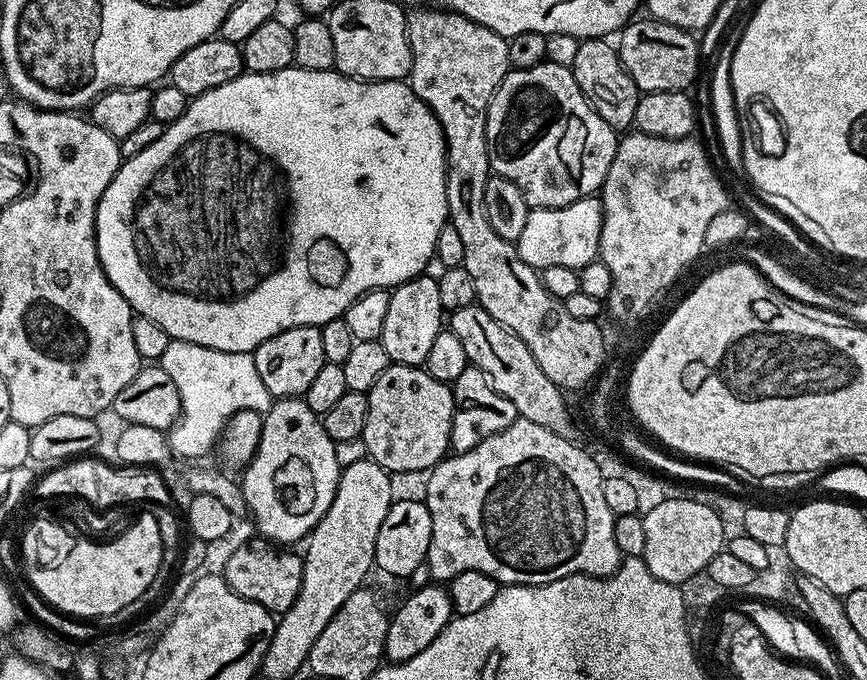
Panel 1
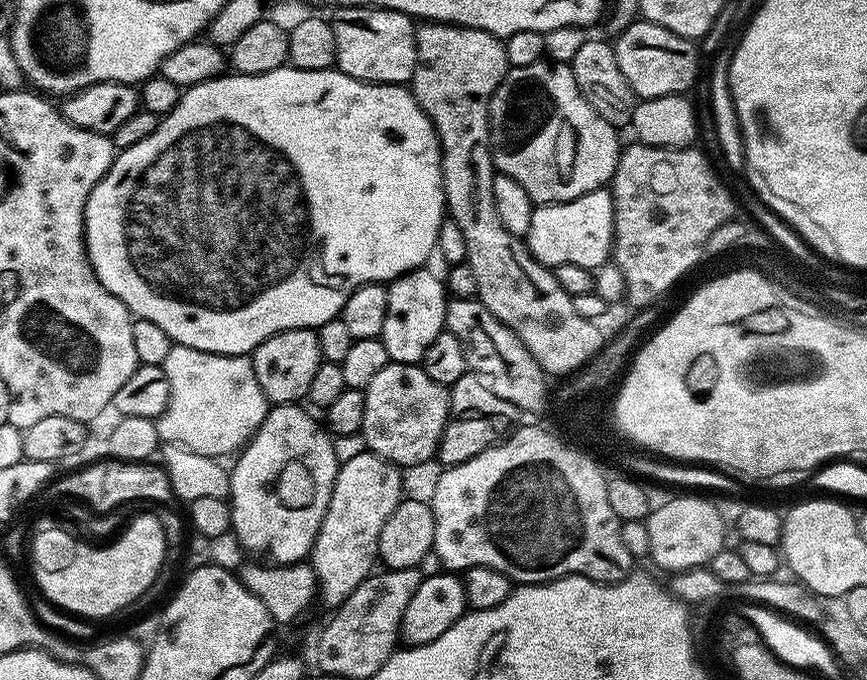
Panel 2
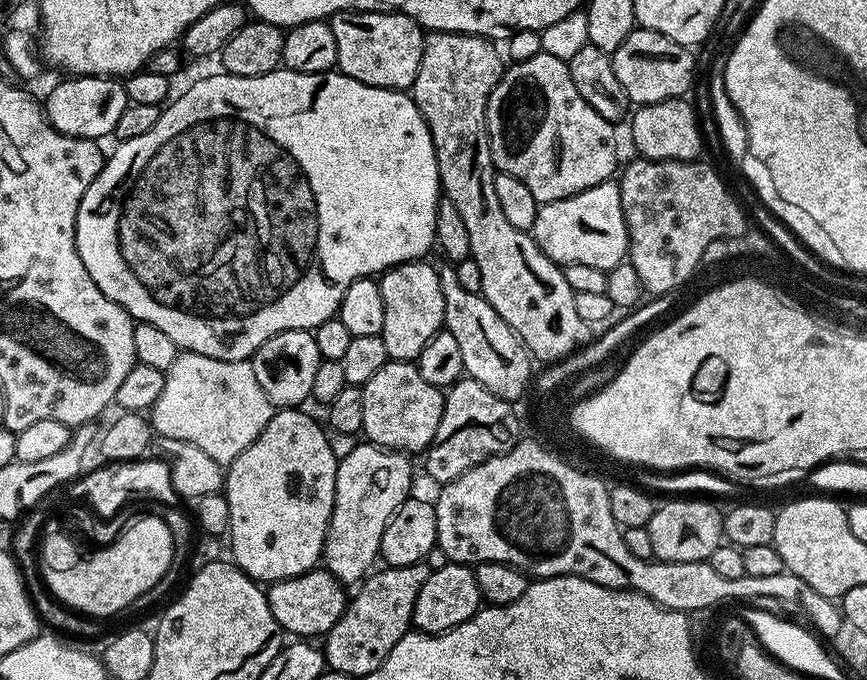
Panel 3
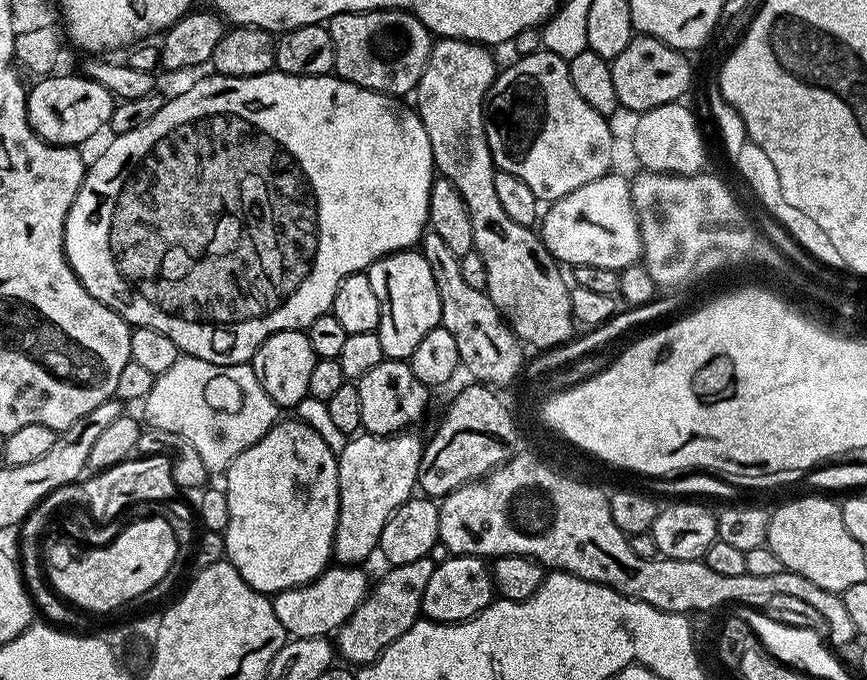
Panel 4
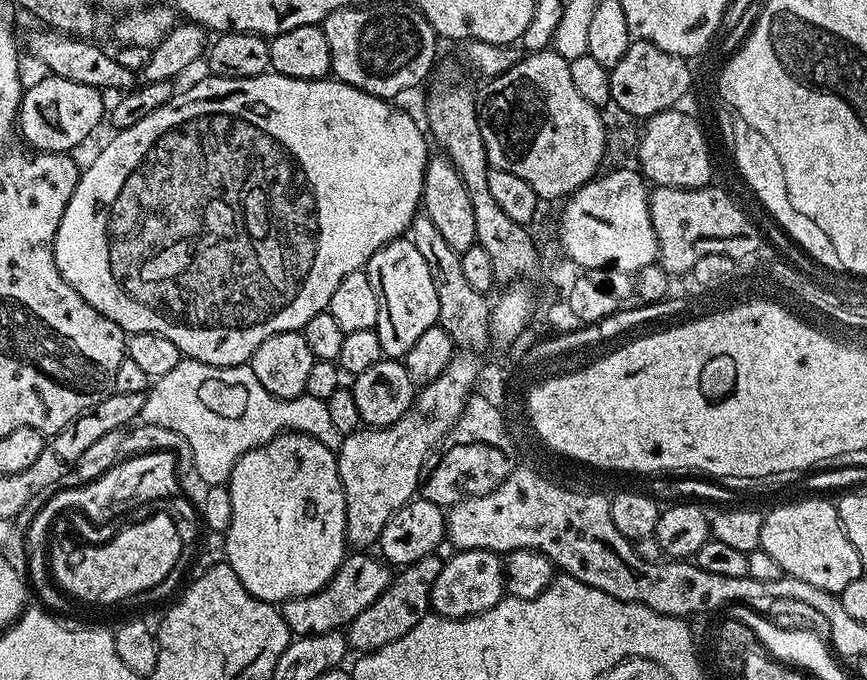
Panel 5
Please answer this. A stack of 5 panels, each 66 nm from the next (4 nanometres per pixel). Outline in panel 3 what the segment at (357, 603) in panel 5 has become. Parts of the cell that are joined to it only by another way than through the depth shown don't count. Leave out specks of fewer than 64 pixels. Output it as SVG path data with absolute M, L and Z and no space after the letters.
M317 566L306 574L295 576L289 580L274 580L267 585L268 605L281 629L292 638L323 638L329 630L342 618L346 603L345 585L333 576L327 568Z

